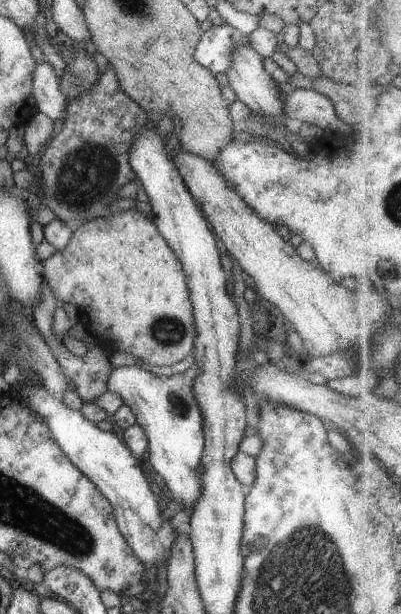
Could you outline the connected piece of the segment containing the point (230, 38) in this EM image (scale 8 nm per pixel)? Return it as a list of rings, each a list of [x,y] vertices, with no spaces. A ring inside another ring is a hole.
[[[230,24],[212,25],[201,32],[194,57],[212,73],[226,73],[232,63],[232,49],[236,43],[249,43],[249,35],[240,33]]]

